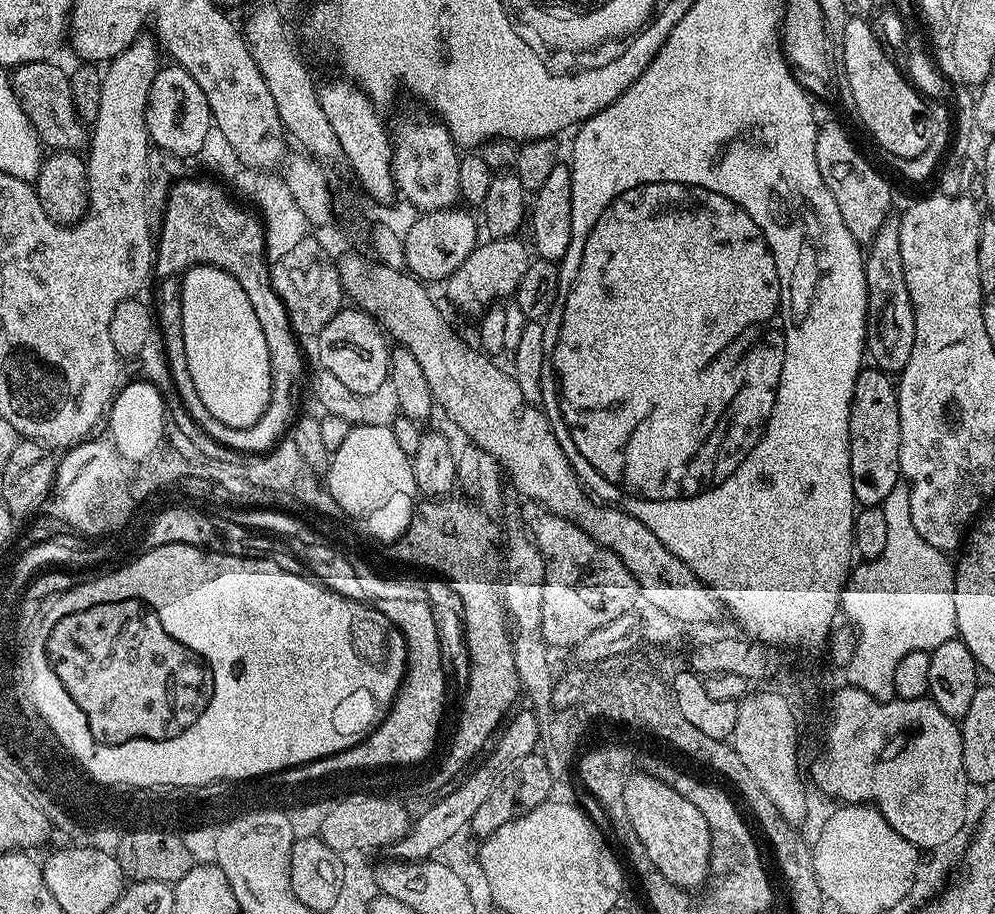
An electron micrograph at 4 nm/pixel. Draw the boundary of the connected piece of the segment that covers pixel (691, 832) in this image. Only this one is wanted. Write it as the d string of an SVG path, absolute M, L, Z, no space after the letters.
M636 770L627 777L624 790L623 815L628 818L631 835L645 847L650 861L658 871L674 885L685 890L703 889L709 879L709 860L711 858L711 834L701 811L693 803L688 802L677 790L666 782L659 781L641 770Z

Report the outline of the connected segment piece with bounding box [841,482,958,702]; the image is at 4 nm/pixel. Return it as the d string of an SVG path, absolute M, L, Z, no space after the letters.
M898 482L894 490L886 494L882 507L886 514L886 550L882 550L876 560L863 561L852 570L841 600L841 611L858 637L852 660L844 669L845 681L849 687L866 690L881 702L897 699L894 669L898 667L898 662L902 662L902 658L906 658L906 654L931 653L933 648L942 646L942 642L950 642L958 636L954 614L954 564L945 553L930 546L930 542L926 542L918 530L914 530L907 483Z

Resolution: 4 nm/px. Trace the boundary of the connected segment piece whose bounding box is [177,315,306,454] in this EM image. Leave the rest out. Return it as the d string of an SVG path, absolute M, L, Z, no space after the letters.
M287 315L284 317L284 356L270 356L270 402L267 403L258 422L254 422L254 426L230 427L215 418L214 414L203 405L202 398L199 397L198 390L195 389L191 375L188 375L188 384L184 384L184 392L177 396L180 406L192 417L199 429L208 434L214 441L228 447L235 453L259 454L267 452L289 433L298 417L295 402L297 393L292 389L292 376L296 376L296 372L306 372L306 360L296 360L296 356L304 352L303 347L298 343L300 343L299 339L292 331L292 324L289 322L289 316Z

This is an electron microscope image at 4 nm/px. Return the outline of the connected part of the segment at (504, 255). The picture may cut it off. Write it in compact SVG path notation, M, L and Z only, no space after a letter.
M498 236L477 243L466 260L446 279L453 306L476 318L489 306L511 297L530 263L530 248L525 241L524 244L516 236Z

